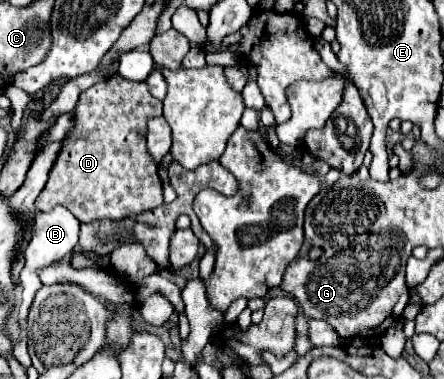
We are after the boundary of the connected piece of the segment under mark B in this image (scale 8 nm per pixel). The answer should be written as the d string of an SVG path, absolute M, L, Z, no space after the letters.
M56 206L50 212L36 212L36 220L34 220L34 228L32 228L32 240L30 240L26 252L24 252L26 266L24 266L22 274L20 274L23 288L22 303L16 310L16 320L18 320L22 331L25 331L27 327L28 312L30 304L34 300L34 294L42 286L42 282L38 280L38 276L34 272L38 268L42 268L42 266L54 264L54 262L62 260L66 254L70 254L74 250L74 246L78 244L78 230L80 230L80 222L64 206Z

